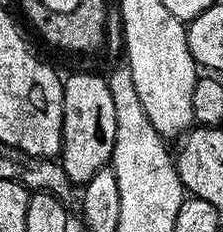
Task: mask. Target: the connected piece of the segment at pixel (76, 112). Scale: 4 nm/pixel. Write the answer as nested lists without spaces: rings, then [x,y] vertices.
[[[71,73],[65,77],[63,81],[63,148],[61,150],[61,162],[63,161],[63,173],[72,181],[76,187],[86,185],[89,179],[93,179],[93,175],[97,175],[97,171],[108,168],[111,164],[111,156],[113,155],[114,137],[117,135],[117,119],[114,117],[113,96],[107,86],[108,78],[106,76],[98,77],[95,73]]]

